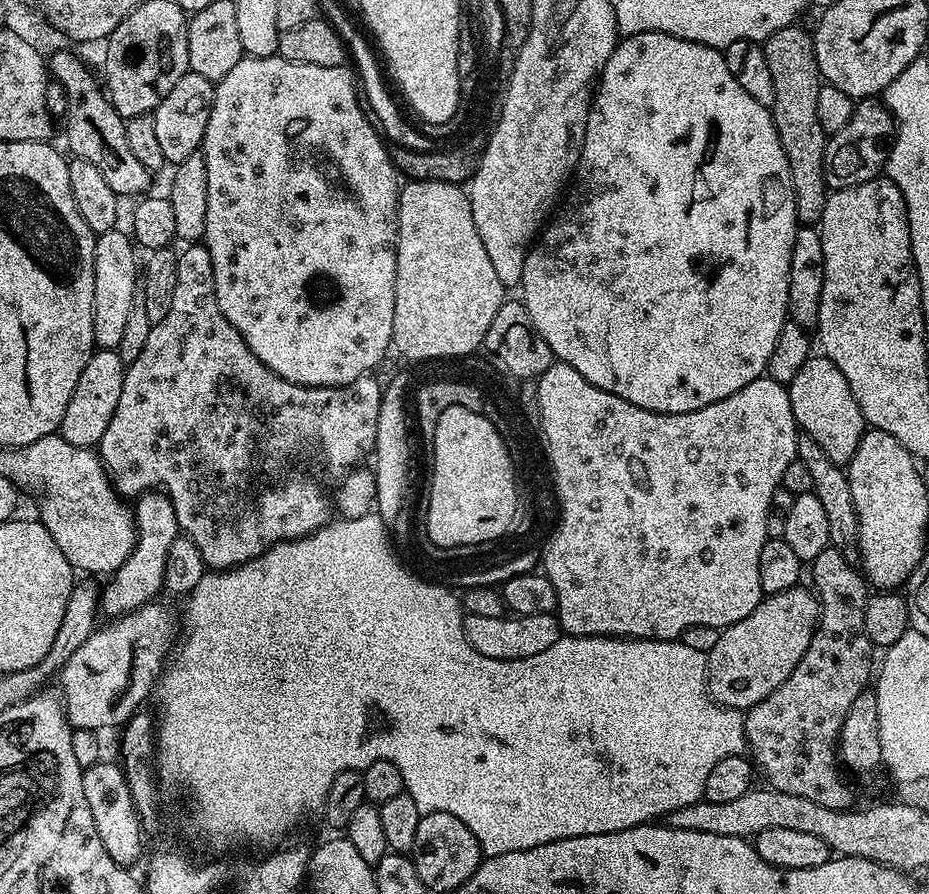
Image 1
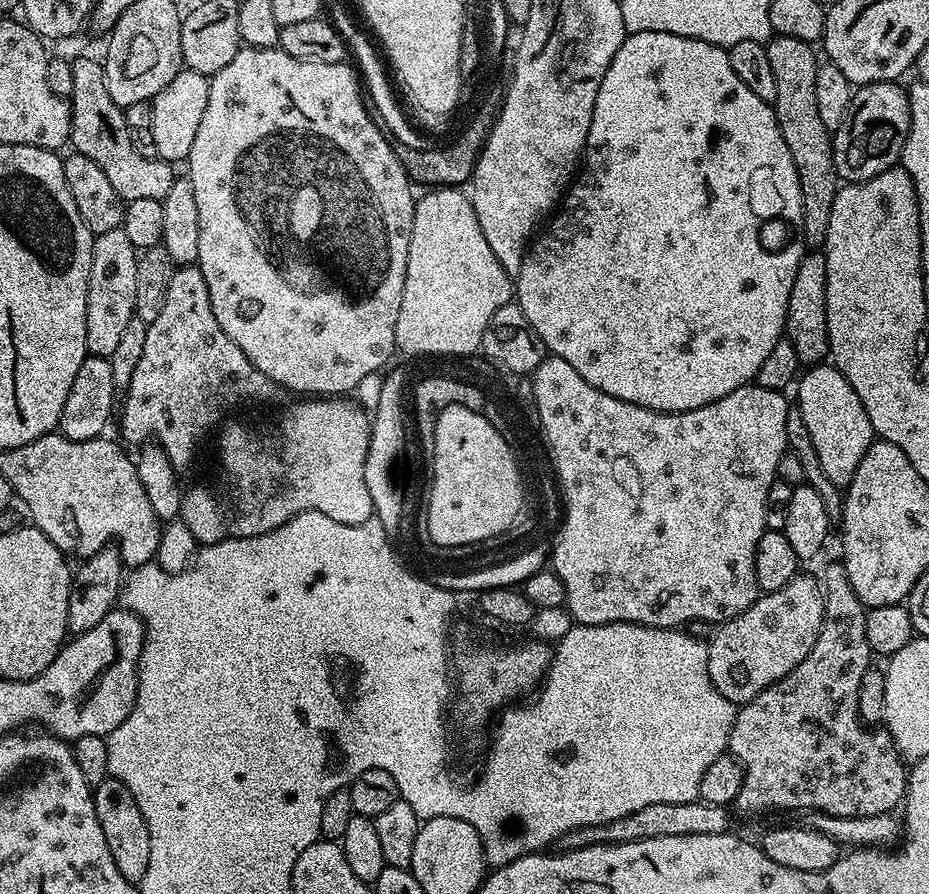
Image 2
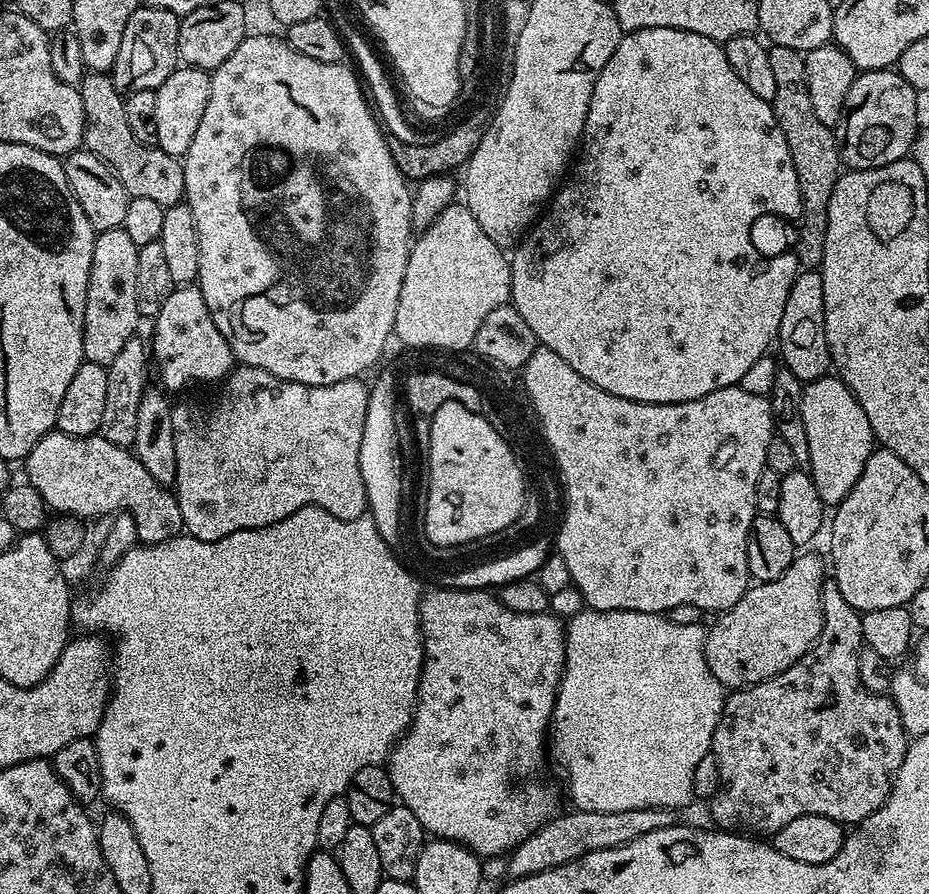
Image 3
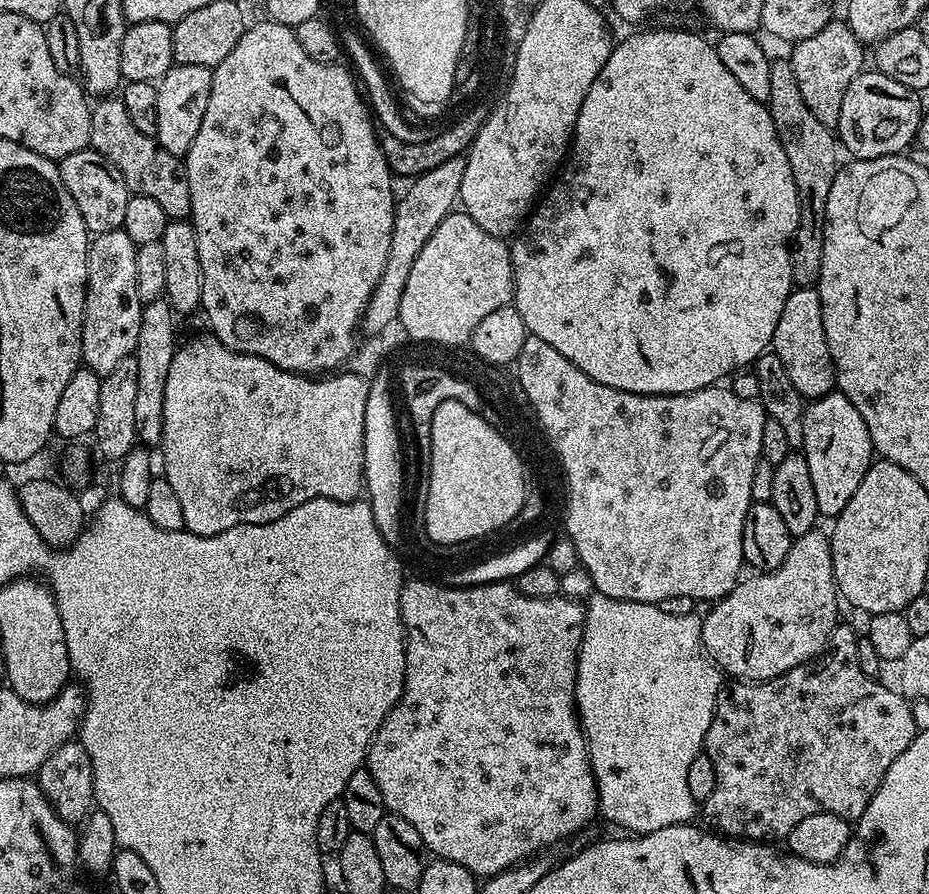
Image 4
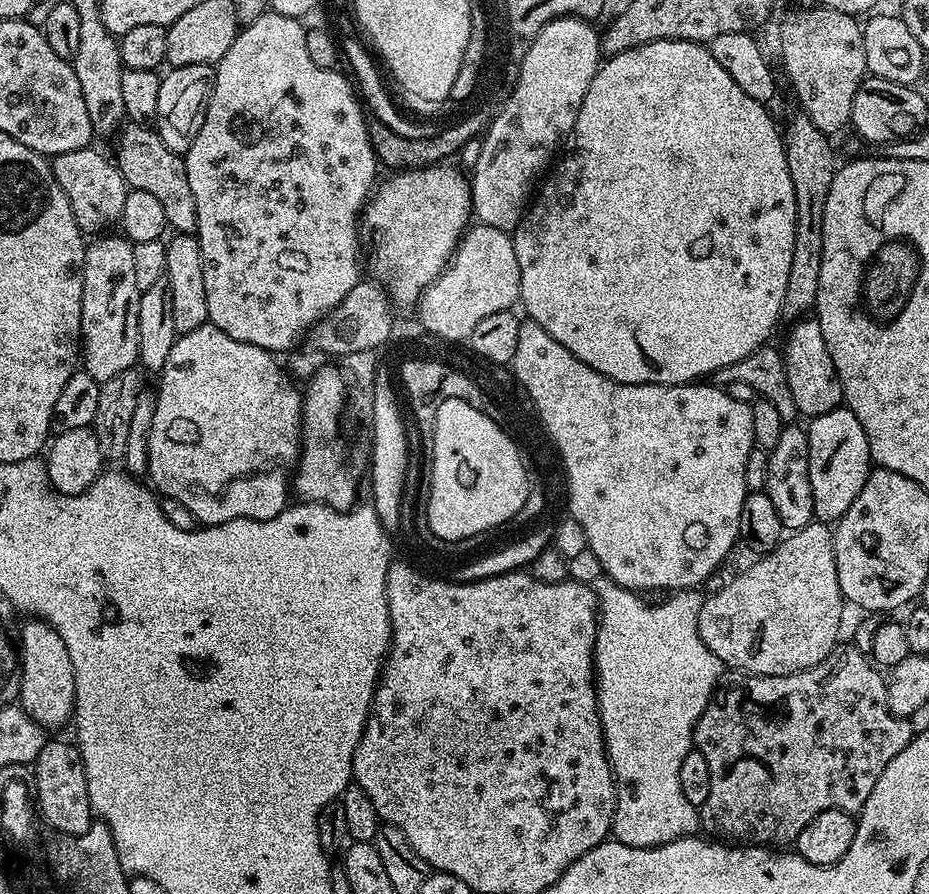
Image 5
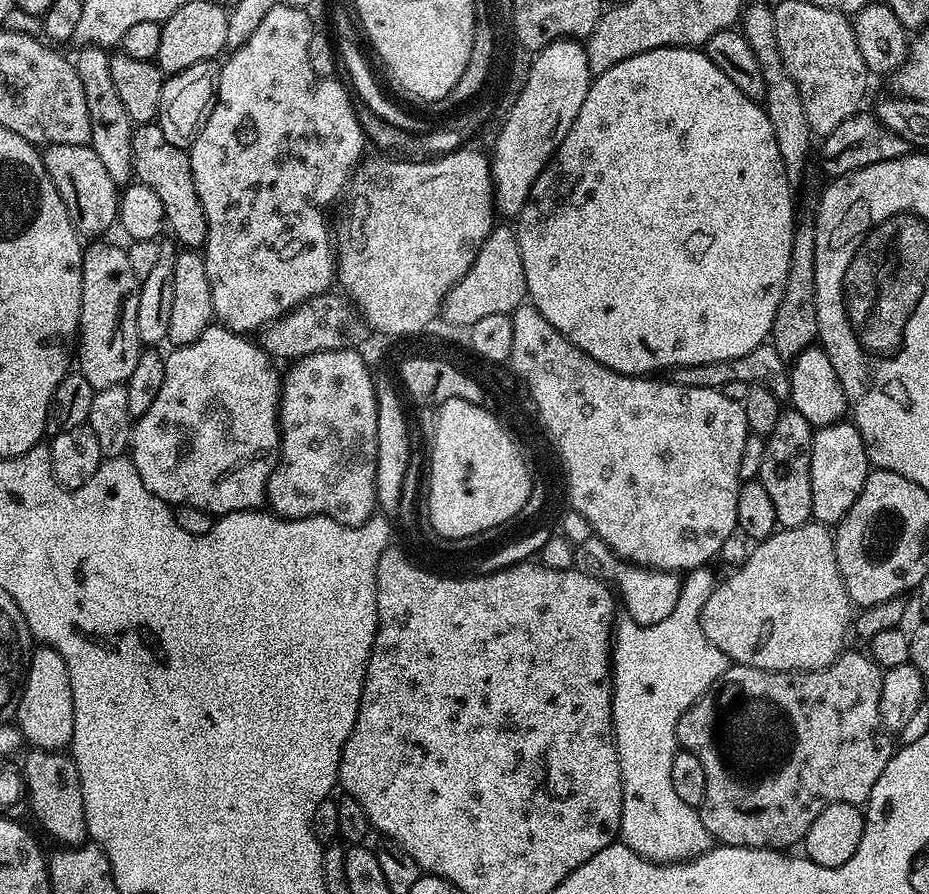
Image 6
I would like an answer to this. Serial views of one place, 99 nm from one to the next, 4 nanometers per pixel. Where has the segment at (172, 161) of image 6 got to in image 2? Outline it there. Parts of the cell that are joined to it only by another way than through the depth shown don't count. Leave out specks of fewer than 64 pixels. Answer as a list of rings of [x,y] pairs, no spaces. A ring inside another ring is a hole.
[[[92,56],[75,57],[72,60],[74,70],[74,90],[70,97],[72,105],[72,135],[70,144],[73,149],[93,162],[102,166],[106,178],[110,178],[114,190],[127,202],[138,198],[154,198],[164,200],[170,194],[170,186],[174,179],[173,165],[159,158],[142,158],[138,150],[130,143],[130,130],[126,130],[124,109],[110,98],[110,90],[106,90],[104,66],[99,59]]]

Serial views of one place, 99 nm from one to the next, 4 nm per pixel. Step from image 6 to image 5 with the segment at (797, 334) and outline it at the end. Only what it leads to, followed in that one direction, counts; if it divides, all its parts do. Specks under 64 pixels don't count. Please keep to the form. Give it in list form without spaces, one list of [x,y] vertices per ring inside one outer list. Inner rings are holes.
[[[797,114],[788,125],[783,125],[782,135],[790,178],[794,182],[796,229],[790,278],[786,278],[786,298],[782,298],[780,315],[785,321],[795,322],[807,317],[816,307],[818,274],[822,274],[822,214],[826,210],[826,197],[830,195],[830,182],[836,177],[838,161],[832,157],[829,133],[818,130],[808,116]]]

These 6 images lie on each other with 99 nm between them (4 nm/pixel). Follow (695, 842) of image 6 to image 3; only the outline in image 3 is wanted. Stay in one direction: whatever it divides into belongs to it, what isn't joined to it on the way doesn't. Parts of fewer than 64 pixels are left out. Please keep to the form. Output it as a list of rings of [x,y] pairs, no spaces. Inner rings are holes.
[[[585,606],[581,612],[574,614],[566,622],[566,635],[564,638],[564,673],[560,679],[560,689],[556,695],[556,705],[552,711],[552,722],[550,725],[550,756],[557,760],[564,767],[564,772],[568,775],[568,796],[572,799],[571,807],[573,809],[581,808],[582,810],[642,810],[643,808],[675,808],[683,810],[688,803],[693,803],[694,797],[694,770],[698,767],[698,762],[702,762],[704,756],[709,755],[712,751],[712,739],[714,730],[718,726],[721,716],[724,714],[724,702],[726,699],[726,689],[724,685],[714,678],[710,666],[704,657],[704,638],[706,635],[705,625],[700,624],[679,624],[676,620],[668,620],[667,615],[658,612],[639,612],[638,610],[594,610]]]

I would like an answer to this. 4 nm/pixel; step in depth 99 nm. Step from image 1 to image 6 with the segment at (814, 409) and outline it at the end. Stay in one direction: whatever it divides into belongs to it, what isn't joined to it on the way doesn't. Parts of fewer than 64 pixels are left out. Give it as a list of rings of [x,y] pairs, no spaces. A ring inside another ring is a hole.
[[[851,422],[831,424],[815,429],[812,433],[810,454],[810,498],[812,520],[825,526],[835,526],[854,506],[870,471],[868,455],[860,437],[860,431]]]

